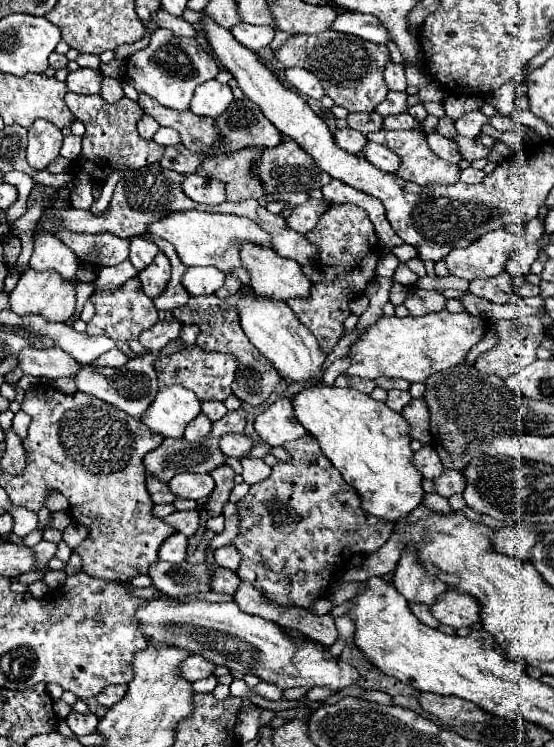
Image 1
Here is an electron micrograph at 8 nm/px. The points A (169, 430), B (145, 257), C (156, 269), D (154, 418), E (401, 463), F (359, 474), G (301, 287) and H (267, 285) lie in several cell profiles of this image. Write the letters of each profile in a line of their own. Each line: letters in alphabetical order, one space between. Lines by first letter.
A D
B
C
E F
G H

